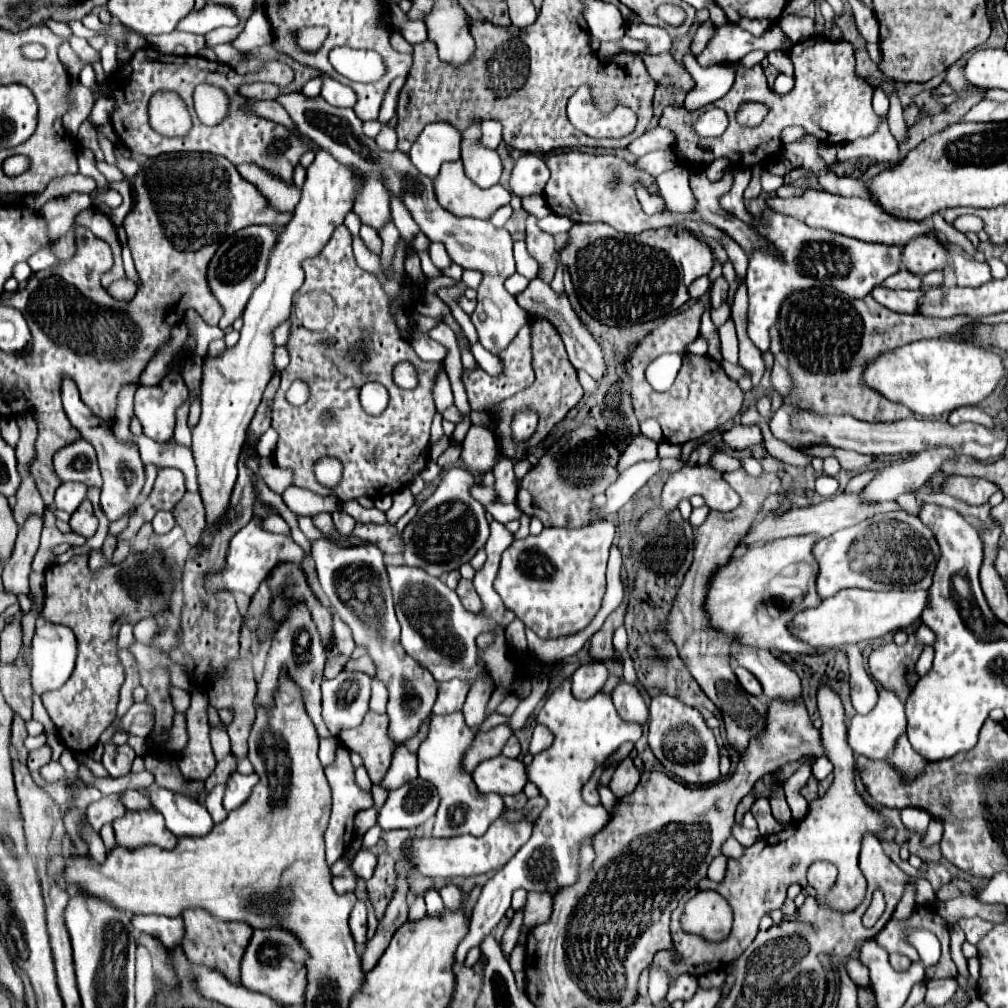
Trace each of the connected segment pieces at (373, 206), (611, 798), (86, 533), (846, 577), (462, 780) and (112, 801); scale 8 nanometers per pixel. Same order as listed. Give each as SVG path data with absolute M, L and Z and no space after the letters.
M363 175L363 185L355 199L353 211L361 217L361 223L367 223L377 231L391 219L389 195L379 179Z
M597 785L599 789L599 795L601 795L601 801L603 801L603 807L609 811L609 815L615 813L615 807L617 807L617 797L611 793L611 789L607 785Z
M85 499L77 511L71 515L71 521L69 521L71 529L77 533L77 535L83 535L85 539L93 537L95 531L97 531L97 517L95 517L95 509L91 505L89 499Z
M905 511L881 513L815 543L815 559L819 561L817 589L823 599L847 587L875 591L893 587L909 591L929 589L939 555L941 551L933 531L919 517Z
M463 713L459 715L433 715L429 735L419 747L419 779L431 781L441 797L437 815L435 815L435 827L433 827L433 837L447 837L447 829L451 829L453 835L469 833L469 835L483 835L487 827L505 811L501 795L489 793L483 795L477 791L471 775L463 775L459 771L459 759L463 757L463 751L471 745L471 739L475 737L475 731L471 731L465 725Z
M107 795L87 807L87 821L95 831L99 831L105 823L111 823L123 813L125 813L125 807L121 805L119 795Z

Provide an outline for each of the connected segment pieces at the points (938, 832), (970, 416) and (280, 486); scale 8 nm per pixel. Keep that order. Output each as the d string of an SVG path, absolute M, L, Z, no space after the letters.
M932 818L922 843L927 847L932 846L933 844L939 843L941 841L942 835L943 823L938 819Z
M961 407L961 409L951 411L951 415L949 415L949 423L951 425L959 425L963 421L983 423L985 427L991 427L991 423L995 423L995 419L989 417L981 407Z
M261 459L261 469L259 477L273 489L275 493L283 493L287 487L293 485L293 471L283 469L273 463L273 459Z

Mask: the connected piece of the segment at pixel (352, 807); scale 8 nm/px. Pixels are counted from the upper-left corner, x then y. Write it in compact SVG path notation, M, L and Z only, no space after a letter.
M340 745L336 751L333 766L325 768L326 778L329 779L331 791L333 791L333 809L331 809L331 819L325 831L325 845L327 845L327 865L331 867L351 845L351 835L353 835L353 819L359 811L373 807L373 799L371 799L371 791L365 791L357 785L355 781L355 767L351 765L349 759L349 750Z

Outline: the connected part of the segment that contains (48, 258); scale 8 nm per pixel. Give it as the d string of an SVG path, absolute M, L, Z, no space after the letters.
M43 249L43 251L35 253L27 263L29 263L32 272L38 272L41 269L51 269L57 263L57 259L53 257L53 253L49 249Z

